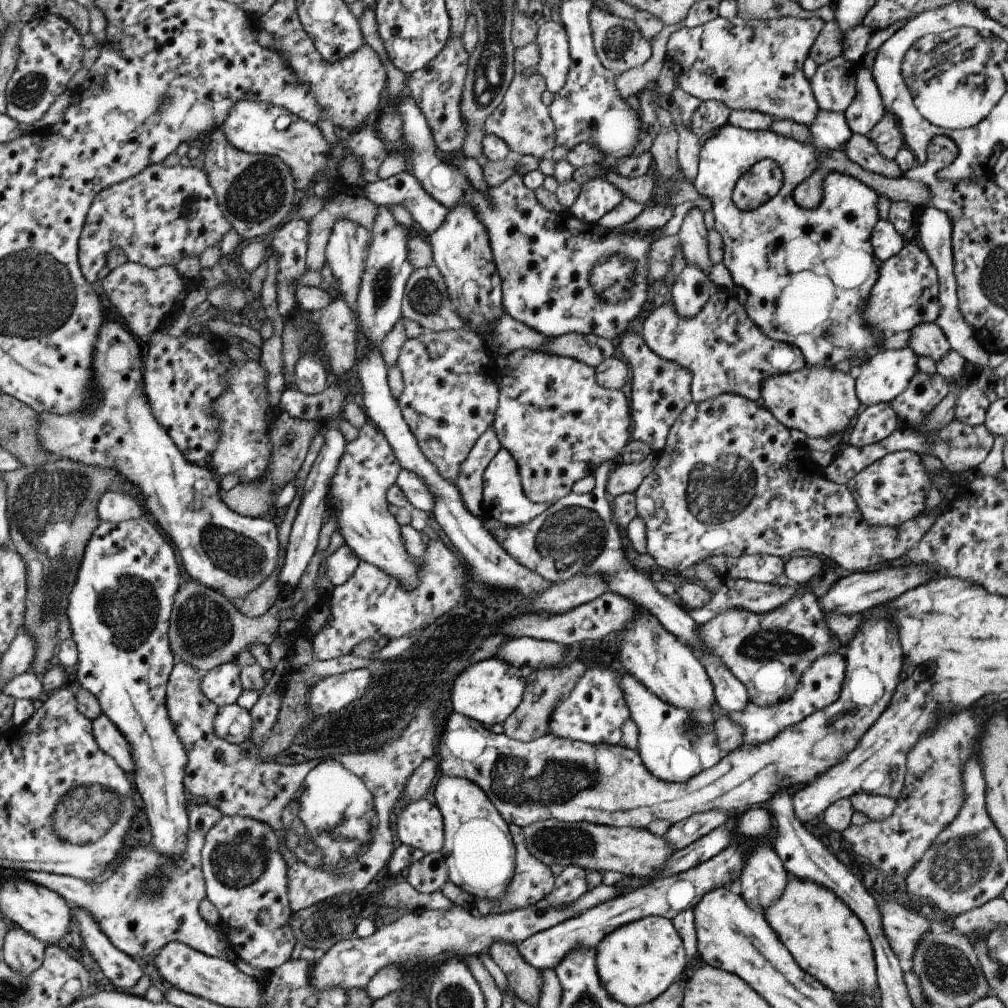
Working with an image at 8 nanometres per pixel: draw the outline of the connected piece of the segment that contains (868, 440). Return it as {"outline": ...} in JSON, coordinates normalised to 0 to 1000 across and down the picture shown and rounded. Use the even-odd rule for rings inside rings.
{"outline":[[[881,400],[859,403],[858,407],[848,415],[840,440],[853,445],[869,439],[890,426],[891,421],[887,407],[884,407]]]}

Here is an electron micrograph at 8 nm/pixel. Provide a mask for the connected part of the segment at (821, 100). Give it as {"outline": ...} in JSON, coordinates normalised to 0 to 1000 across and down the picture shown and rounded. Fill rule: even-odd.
{"outline":[[[834,55],[810,64],[802,82],[811,105],[835,113],[847,96],[850,67],[851,63],[839,61]]]}

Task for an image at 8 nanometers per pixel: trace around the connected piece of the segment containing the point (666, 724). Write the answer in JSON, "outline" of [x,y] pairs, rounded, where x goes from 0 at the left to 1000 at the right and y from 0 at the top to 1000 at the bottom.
{"outline":[[[614,663],[613,682],[623,702],[624,712],[631,718],[631,745],[638,760],[658,776],[677,777],[693,765],[701,764],[716,751],[706,722],[709,712],[701,703],[681,705],[658,696],[646,688],[628,670]]]}

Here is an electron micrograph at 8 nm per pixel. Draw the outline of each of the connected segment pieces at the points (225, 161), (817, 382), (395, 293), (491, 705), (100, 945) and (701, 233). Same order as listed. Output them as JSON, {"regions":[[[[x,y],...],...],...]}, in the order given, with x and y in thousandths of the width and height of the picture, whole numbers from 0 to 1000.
{"regions":[[[[217,127],[215,131],[207,133],[206,138],[207,142],[203,143],[200,149],[202,155],[200,168],[213,191],[221,216],[237,236],[244,240],[259,237],[263,232],[269,232],[285,218],[288,211],[292,210],[292,205],[295,202],[296,194],[292,188],[287,166],[273,154],[251,154],[231,147],[225,138],[221,137]]],[[[797,364],[786,370],[763,372],[755,376],[752,386],[754,387],[753,401],[759,404],[771,419],[782,426],[795,428],[801,435],[827,431],[834,433],[840,419],[844,417],[844,413],[848,411],[848,407],[852,405],[853,401],[847,388],[846,370],[836,370],[827,365],[804,366],[803,364]]],[[[376,203],[371,206],[371,209],[372,216],[367,226],[361,267],[353,294],[353,305],[359,330],[369,342],[376,344],[382,331],[390,325],[394,316],[398,315],[397,300],[400,296],[401,284],[411,266],[404,256],[406,227],[396,223],[384,206]]],[[[491,652],[464,658],[447,678],[445,703],[476,716],[479,720],[498,717],[516,697],[520,677],[515,663]]],[[[76,905],[74,911],[80,919],[80,931],[84,940],[88,942],[108,975],[120,982],[128,982],[134,975],[139,974],[142,966],[138,957],[108,935],[88,906]]],[[[686,207],[681,211],[672,230],[677,255],[681,264],[688,264],[703,272],[707,262],[703,255],[696,210],[693,207]]]]}

